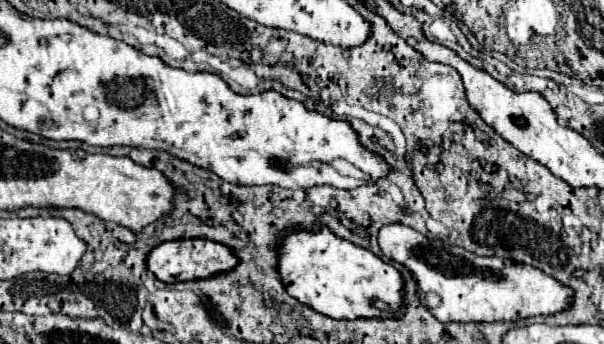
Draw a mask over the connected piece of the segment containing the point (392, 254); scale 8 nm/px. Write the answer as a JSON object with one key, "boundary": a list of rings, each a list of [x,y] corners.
{"boundary":[[[404,224],[382,226],[378,234],[378,244],[380,244],[380,250],[390,260],[400,262],[414,276],[422,306],[440,322],[494,322],[494,320],[514,322],[514,320],[538,316],[538,314],[556,314],[556,312],[562,312],[562,308],[568,308],[574,296],[570,288],[558,284],[552,276],[546,276],[538,268],[518,264],[512,260],[502,260],[498,256],[490,256],[490,258],[476,256],[460,246],[450,246],[448,242],[442,242],[438,238],[426,238],[424,234]]]}

